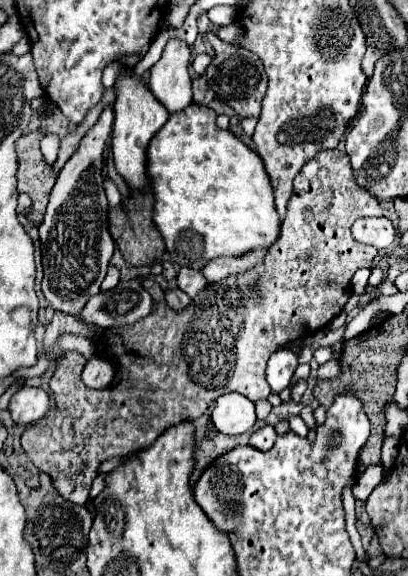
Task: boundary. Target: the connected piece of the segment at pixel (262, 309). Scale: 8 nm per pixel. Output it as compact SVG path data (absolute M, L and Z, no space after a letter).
M340 149L320 151L294 179L288 211L280 225L280 239L276 239L268 249L264 261L250 267L250 271L244 271L244 275L232 275L230 279L224 279L224 283L210 283L184 311L176 313L168 303L164 303L164 291L156 281L150 281L150 277L136 277L152 295L152 313L136 321L132 327L110 327L102 329L98 335L84 327L84 323L78 323L72 315L54 311L54 317L46 325L42 351L52 353L58 337L64 333L86 337L98 345L116 371L106 389L90 389L80 379L80 371L88 361L84 355L78 351L64 351L56 359L56 369L48 383L56 407L38 423L28 425L22 433L22 447L30 461L50 475L56 491L64 499L76 505L86 505L96 469L108 457L126 457L136 449L150 447L152 439L156 439L166 427L180 419L198 419L208 409L210 401L216 401L224 393L236 391L246 395L250 401L266 399L270 395L270 387L264 379L264 369L270 355L286 347L290 341L326 327L344 309L352 295L352 275L360 267L372 267L378 249L356 243L350 233L352 223L360 217L382 217L380 203L366 189L356 185L346 153Z

